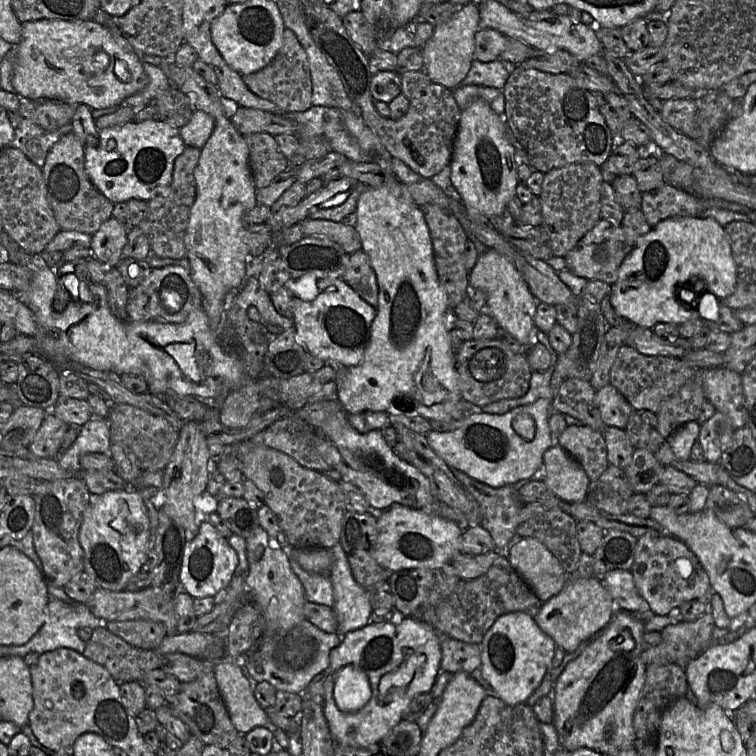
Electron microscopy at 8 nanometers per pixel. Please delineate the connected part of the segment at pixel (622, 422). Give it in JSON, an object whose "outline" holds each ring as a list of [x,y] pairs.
{"outline":[[[611,383],[596,391],[595,402],[606,426],[625,429],[634,409]]]}

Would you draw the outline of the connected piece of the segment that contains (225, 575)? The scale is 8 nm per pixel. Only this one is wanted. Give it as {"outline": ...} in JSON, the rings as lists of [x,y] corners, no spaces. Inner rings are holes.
{"outline":[[[209,521],[199,526],[198,534],[186,542],[184,548],[180,582],[184,592],[194,599],[215,597],[231,583],[239,560],[235,550]]]}

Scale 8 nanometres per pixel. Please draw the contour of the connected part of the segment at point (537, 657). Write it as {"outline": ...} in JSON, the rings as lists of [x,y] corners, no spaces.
{"outline":[[[511,612],[497,618],[481,642],[481,673],[495,696],[509,705],[523,704],[540,686],[549,670],[556,649],[555,641],[545,634],[535,619],[524,612]]]}

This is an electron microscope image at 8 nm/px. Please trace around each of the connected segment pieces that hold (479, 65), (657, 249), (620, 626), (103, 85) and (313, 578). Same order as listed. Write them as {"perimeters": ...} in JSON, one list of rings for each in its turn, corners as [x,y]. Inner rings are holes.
{"perimeters":[[[[473,59],[466,77],[459,86],[486,86],[503,90],[516,64],[495,60],[481,62]]],[[[685,216],[660,221],[643,235],[633,250],[623,260],[618,270],[617,280],[612,285],[611,304],[615,312],[638,327],[652,329],[659,323],[681,325],[691,319],[699,318],[697,304],[700,296],[706,293],[724,299],[734,293],[737,282],[737,269],[725,227],[714,218],[704,216]],[[692,289],[692,301],[681,300],[680,292]]],[[[620,609],[614,612],[609,624],[583,652],[567,664],[553,690],[553,725],[558,734],[560,748],[567,751],[588,748],[603,755],[612,755],[634,746],[633,717],[647,669],[642,659],[645,632],[644,623],[640,619],[631,612]]],[[[42,19],[21,25],[22,37],[14,46],[12,78],[14,93],[20,98],[85,104],[90,109],[100,109],[119,105],[124,99],[143,89],[148,82],[138,54],[121,36],[113,36],[107,27],[93,20]]],[[[297,549],[283,550],[289,557],[290,566],[300,580],[307,602],[325,605],[332,608],[334,604],[333,587],[328,576],[311,573],[304,570],[294,557]]]]}

